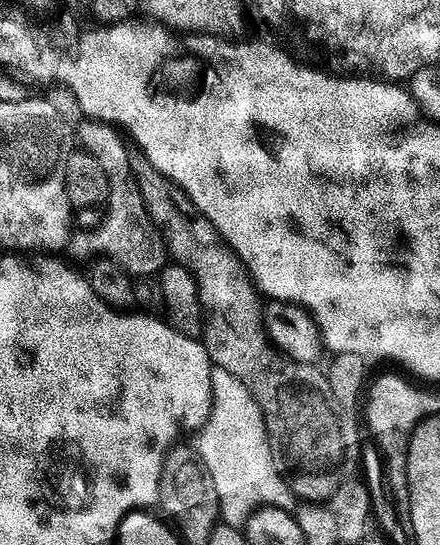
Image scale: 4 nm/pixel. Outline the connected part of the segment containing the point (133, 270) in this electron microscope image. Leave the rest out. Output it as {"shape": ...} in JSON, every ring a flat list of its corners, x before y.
{"shape":[[81,119,81,122,75,125,75,137,80,148,99,159,99,167,103,167,109,180,109,200,104,210,105,222,94,231,89,245,93,248,94,258,113,261,134,278,151,277,160,274,165,268,167,250,157,226,145,209,140,184,134,180,135,169,133,173,129,166,129,149,115,130,117,129,108,121]]}

